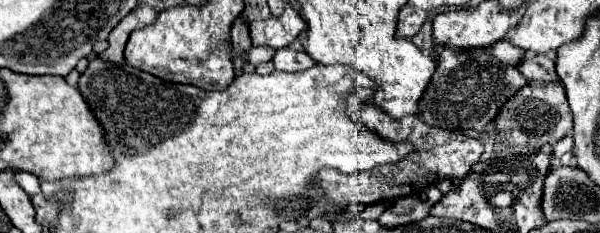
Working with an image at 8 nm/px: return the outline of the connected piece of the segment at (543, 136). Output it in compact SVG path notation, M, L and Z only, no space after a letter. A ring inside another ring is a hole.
M528 81L520 91L516 91L494 117L496 131L502 145L508 147L532 147L554 145L562 137L572 133L572 113L566 101L564 87L558 81Z

